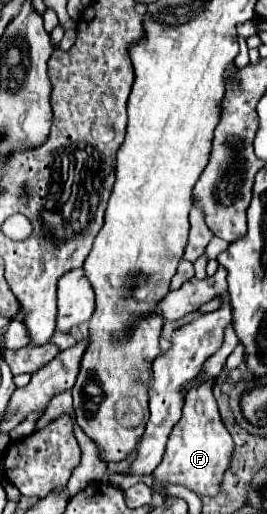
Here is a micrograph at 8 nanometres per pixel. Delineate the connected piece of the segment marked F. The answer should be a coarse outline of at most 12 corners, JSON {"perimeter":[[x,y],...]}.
{"perimeter":[[191,386],[157,486],[217,494],[233,438],[213,398]]}

